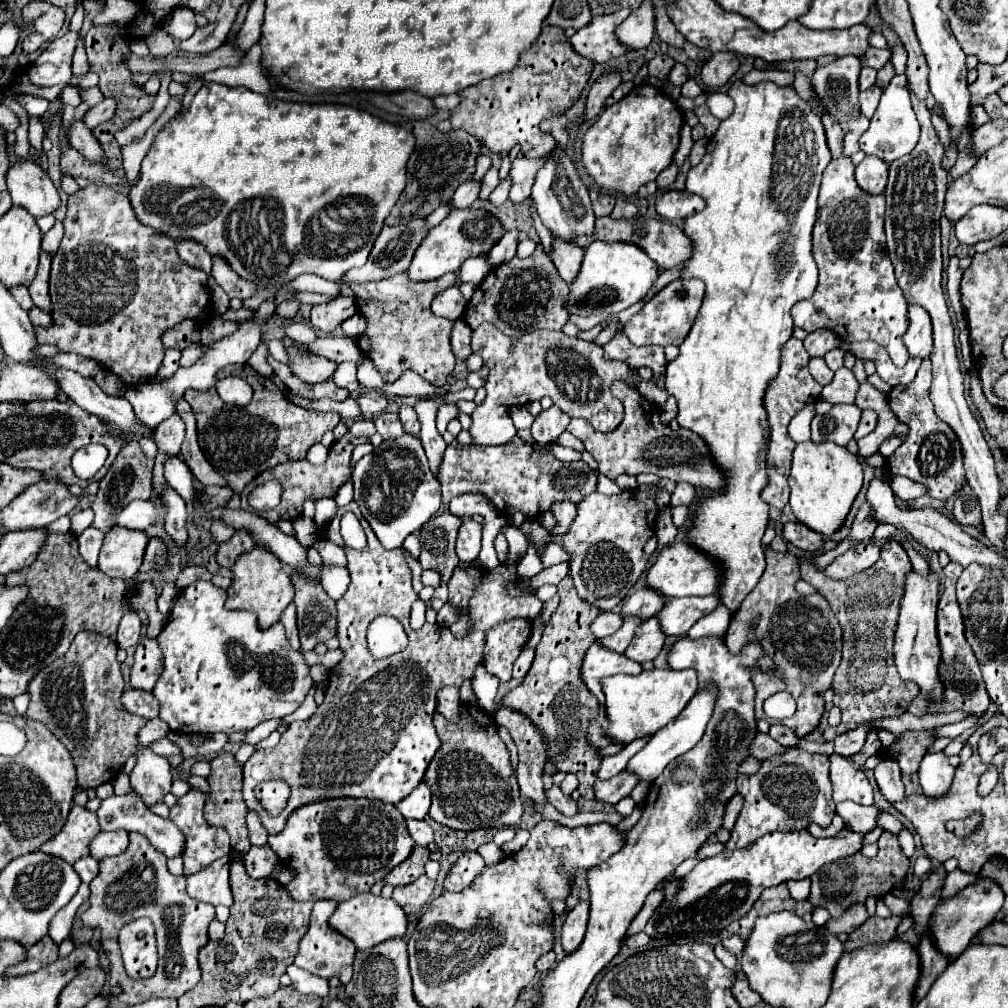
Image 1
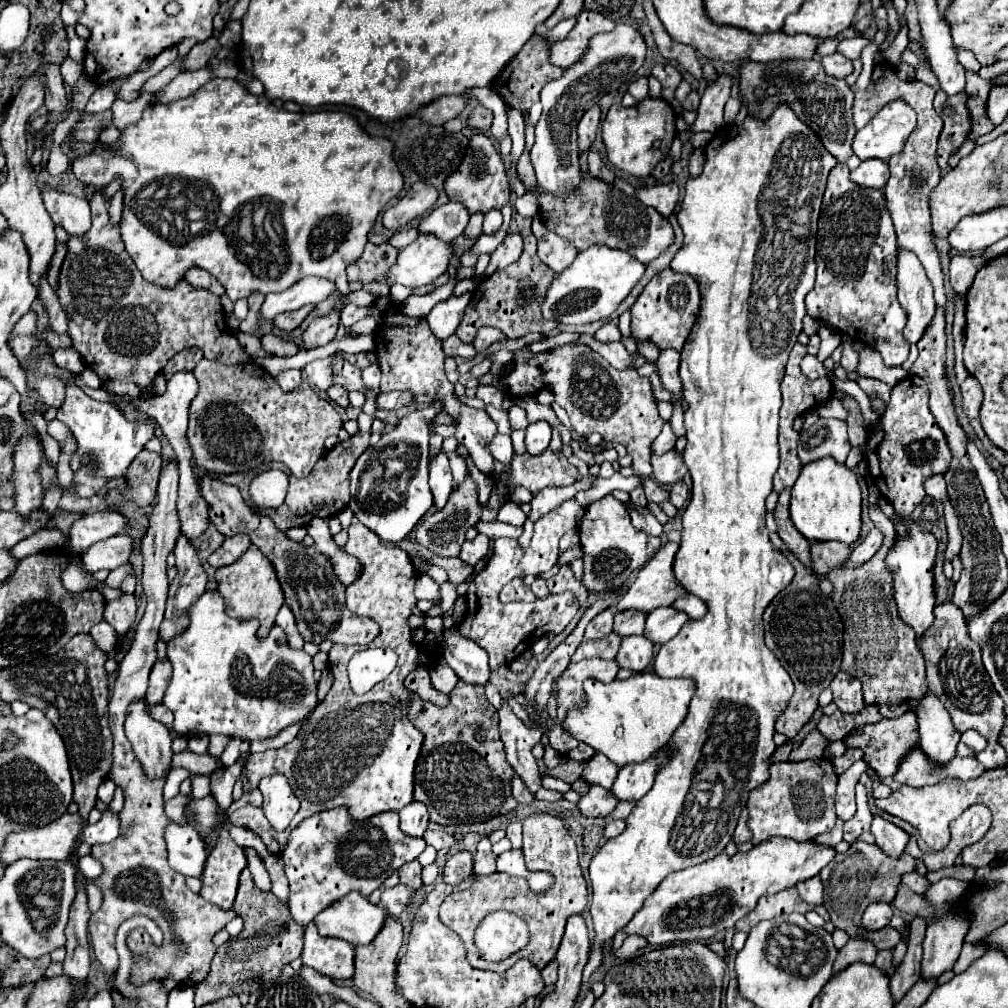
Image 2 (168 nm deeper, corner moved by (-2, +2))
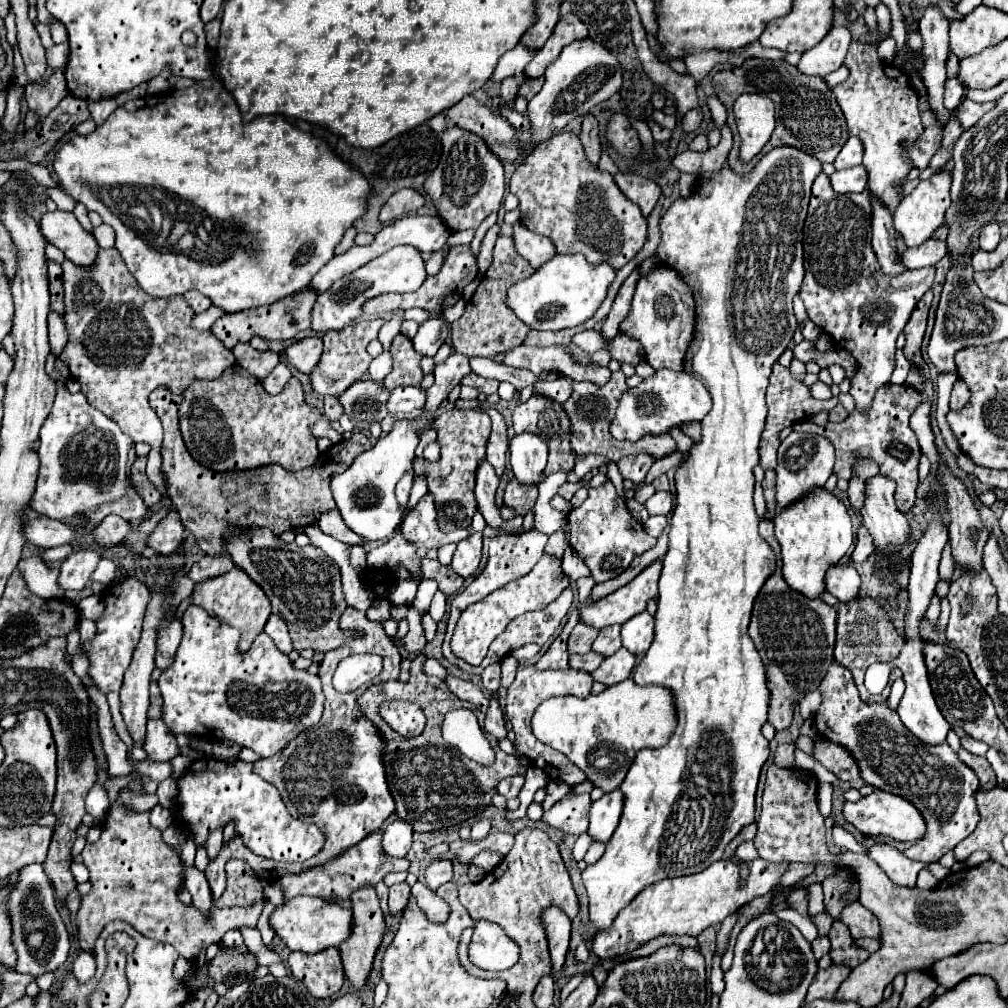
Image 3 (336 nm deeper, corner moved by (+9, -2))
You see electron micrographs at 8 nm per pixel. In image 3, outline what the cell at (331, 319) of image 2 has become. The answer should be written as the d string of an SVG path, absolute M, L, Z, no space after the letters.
M306 337L286 349L288 363L294 365L298 371L310 375L318 365L322 355L322 339L320 337Z

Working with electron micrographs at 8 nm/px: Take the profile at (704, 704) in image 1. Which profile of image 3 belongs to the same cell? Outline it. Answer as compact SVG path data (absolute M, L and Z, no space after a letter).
M618 789L602 795L602 799L592 803L590 825L586 831L592 837L592 841L598 841L598 843L610 841L610 837L618 825L620 813L622 813L622 803L624 803L624 797Z

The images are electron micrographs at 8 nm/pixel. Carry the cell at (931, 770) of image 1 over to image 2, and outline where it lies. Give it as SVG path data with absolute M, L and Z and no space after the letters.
M925 693L913 711L919 717L921 751L933 765L947 767L959 743L959 731L953 727L947 709L933 693Z

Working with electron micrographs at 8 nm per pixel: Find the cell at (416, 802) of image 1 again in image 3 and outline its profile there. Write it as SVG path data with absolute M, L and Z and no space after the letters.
M396 819L394 823L386 825L382 833L382 849L386 855L406 857L406 853L410 851L410 845L412 845L412 827L406 821Z

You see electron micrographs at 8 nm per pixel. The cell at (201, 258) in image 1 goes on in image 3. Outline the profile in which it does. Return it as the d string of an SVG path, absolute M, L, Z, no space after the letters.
M188 291L184 297L186 297L188 305L190 305L196 313L202 313L202 311L206 311L206 309L212 305L212 301L210 301L208 297L204 297L202 293L198 293L198 291Z

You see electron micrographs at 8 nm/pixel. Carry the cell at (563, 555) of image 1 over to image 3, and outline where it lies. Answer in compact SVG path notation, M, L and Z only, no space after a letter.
M656 561L652 565L648 565L648 569L644 569L634 581L630 581L628 585L620 587L618 591L614 591L612 595L608 597L602 597L602 599L592 599L592 587L596 585L592 581L592 577L586 577L582 579L582 585L578 587L578 599L580 599L580 621L586 623L588 627L594 627L594 629L604 629L608 625L622 625L626 623L630 617L642 613L646 609L646 603L648 599L652 597L658 597L658 577L660 577L660 571L662 571L662 563Z

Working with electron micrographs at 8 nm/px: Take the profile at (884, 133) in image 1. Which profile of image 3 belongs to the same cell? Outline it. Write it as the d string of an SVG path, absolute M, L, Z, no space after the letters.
M850 137L846 141L846 145L842 147L842 151L838 153L836 161L834 161L834 167L840 171L840 169L848 169L848 167L856 167L862 163L862 155L864 155L864 147L862 147L862 141L858 137Z

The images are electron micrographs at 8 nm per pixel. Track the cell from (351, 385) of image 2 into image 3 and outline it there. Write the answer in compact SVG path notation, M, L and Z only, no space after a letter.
M356 381L340 395L344 413L354 423L356 431L368 431L372 423L380 423L386 415L390 391L374 381Z

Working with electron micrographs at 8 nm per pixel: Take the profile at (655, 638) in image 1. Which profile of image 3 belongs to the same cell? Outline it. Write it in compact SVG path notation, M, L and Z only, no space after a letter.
M622 647L612 657L606 657L602 661L602 665L592 673L592 679L604 683L606 687L612 687L612 685L628 679L634 665L636 665L636 657L628 649Z

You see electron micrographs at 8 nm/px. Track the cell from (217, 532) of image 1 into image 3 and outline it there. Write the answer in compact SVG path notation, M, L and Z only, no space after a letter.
M240 365L228 367L214 381L194 381L180 403L180 429L190 455L214 471L242 471L264 465L282 465L288 471L310 467L320 451L310 433L320 411L304 401L296 377L280 395L268 395L262 383Z

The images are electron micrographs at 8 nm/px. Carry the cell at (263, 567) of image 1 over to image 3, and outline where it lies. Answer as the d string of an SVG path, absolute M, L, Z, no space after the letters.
M234 567L226 575L220 575L220 577L214 577L214 579L208 579L204 583L194 585L192 603L206 609L206 613L214 615L218 621L240 629L242 635L240 635L238 649L242 653L246 653L250 649L254 637L264 631L264 625L266 625L266 621L270 617L270 601L268 601L268 597L264 595L264 591L252 579L248 579L248 575L244 575L244 571L240 567Z

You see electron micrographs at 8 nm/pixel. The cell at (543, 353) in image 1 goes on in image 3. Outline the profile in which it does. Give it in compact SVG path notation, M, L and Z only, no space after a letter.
M622 371L612 373L610 381L604 387L598 387L594 383L574 383L574 393L572 397L564 403L564 409L572 421L572 449L578 455L602 455L608 461L620 461L624 455L638 455L638 453L649 453L656 460L676 451L676 441L670 435L660 435L660 437L644 437L638 443L630 443L630 441L616 441L608 427L610 421L616 413L618 407L618 399L622 397L622 393L626 391L626 377Z

